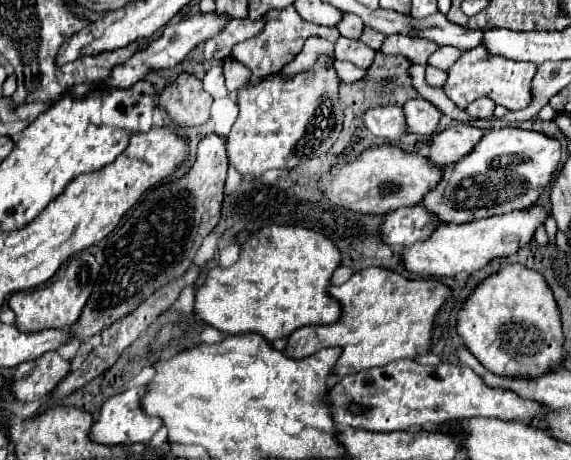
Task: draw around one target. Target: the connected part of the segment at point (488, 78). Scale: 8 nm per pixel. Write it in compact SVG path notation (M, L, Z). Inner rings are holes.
M478 46L478 48L466 50L458 58L458 62L450 68L448 80L444 84L444 92L458 108L466 108L470 102L488 96L490 100L506 106L508 110L522 110L532 100L530 84L536 70L538 68L530 62L514 62L514 60L506 60L504 56L490 56L486 48Z

